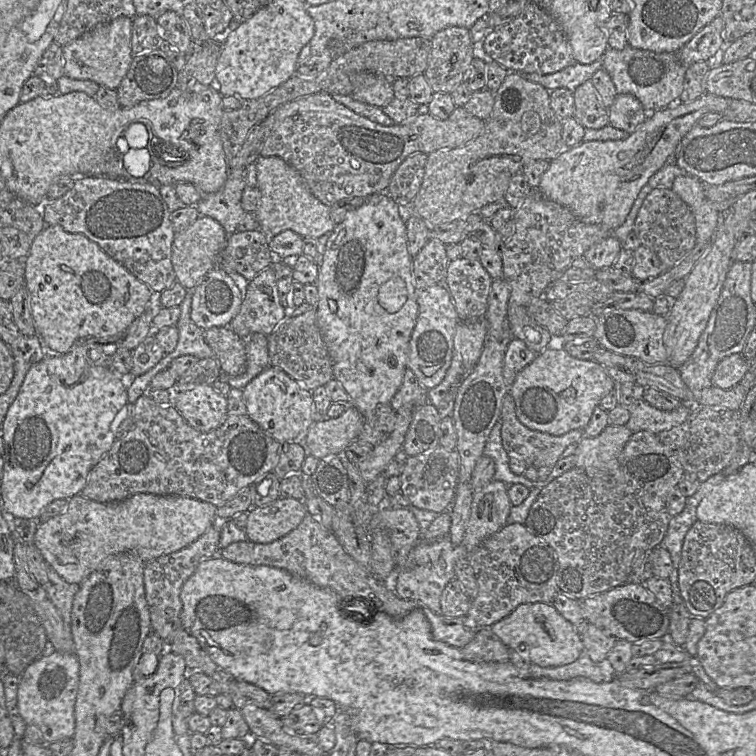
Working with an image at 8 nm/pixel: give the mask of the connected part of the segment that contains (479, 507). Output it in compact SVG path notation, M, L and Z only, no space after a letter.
M492 480L480 491L475 491L468 527L462 542L468 554L507 525L506 520L512 506L508 487L504 482Z

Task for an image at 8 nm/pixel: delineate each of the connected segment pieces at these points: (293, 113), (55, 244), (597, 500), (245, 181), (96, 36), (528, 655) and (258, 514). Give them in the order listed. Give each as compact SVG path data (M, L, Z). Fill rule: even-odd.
M319 92L281 105L262 121L265 141L260 156L282 158L300 173L312 194L331 207L343 200L368 198L376 193L387 192L392 176L407 157L464 146L482 134L485 124L485 120L470 114L464 106L457 106L446 120L435 118L428 112L418 113L405 123L383 126L338 103L330 93Z
M45 225L23 261L25 286L36 335L48 351L54 354L65 354L78 341L88 337L111 337L122 333L154 300L153 291L145 283L106 254L96 243L83 234L65 231L60 225Z
M639 431L625 444L615 468L585 471L574 467L548 483L532 504L524 526L556 552L560 592L578 600L627 583L636 556L662 545L671 519L668 500L684 474L677 450L664 445L657 435Z
M256 163L250 164L247 171L230 169L228 178L220 190L205 194L196 207L200 216L217 221L228 234L260 229L253 213L246 213L241 205L245 187L255 186L257 179Z
M120 16L97 25L63 46L64 74L73 79L92 80L99 86L116 89L127 74L133 59L132 20L133 18Z
M542 602L519 605L510 615L493 624L491 631L509 648L540 667L558 667L576 661L584 653L581 636L553 606Z
M278 498L248 511L245 533L253 543L270 543L295 529L308 514L304 501Z

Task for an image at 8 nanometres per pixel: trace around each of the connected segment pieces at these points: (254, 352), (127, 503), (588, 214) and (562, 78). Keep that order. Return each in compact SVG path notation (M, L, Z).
M255 333L246 339L247 368L239 376L231 377L221 374L219 380L225 380L232 388L243 389L266 368L270 366L268 353L268 336Z
M137 493L119 502L99 503L78 494L68 499L64 512L39 522L33 544L62 579L80 584L110 556L131 554L147 563L187 547L218 520L216 511L209 502L179 495Z
M704 93L694 101L677 102L648 113L635 132L623 140L582 141L564 149L550 161L537 190L545 198L567 208L580 221L615 230L624 223L640 190L650 177L669 160L673 160L681 139L703 115L723 114L729 106L729 100Z
M602 57L591 64L575 62L551 74L527 73L521 75L529 81L542 85L550 92L557 88L567 88L574 92L578 86L590 80L594 73L601 68L603 68Z

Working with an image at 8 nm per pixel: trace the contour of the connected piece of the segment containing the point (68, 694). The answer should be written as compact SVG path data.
M47 651L20 675L17 691L18 711L26 725L36 726L41 731L46 744L74 736L79 669L75 654Z

